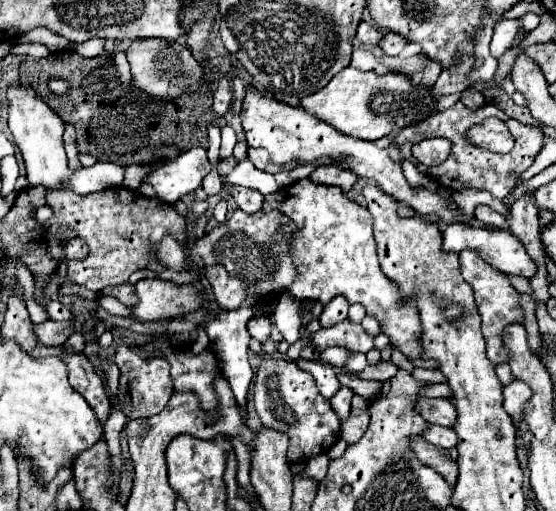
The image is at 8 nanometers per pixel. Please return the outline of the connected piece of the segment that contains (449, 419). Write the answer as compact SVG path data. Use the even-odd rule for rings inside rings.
M421 398L419 400L419 412L423 418L431 424L441 424L441 426L453 426L457 420L455 410L445 410L445 408L455 408L449 400L443 398Z

